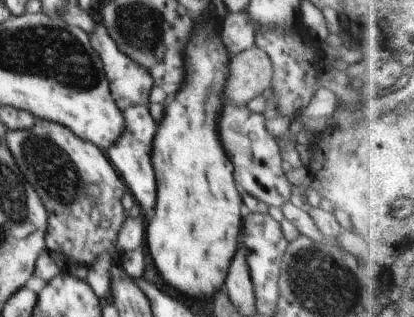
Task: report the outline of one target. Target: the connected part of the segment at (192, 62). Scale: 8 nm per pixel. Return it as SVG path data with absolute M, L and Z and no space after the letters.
M216 20L211 28L203 28L193 34L189 42L189 50L185 56L185 64L189 66L189 78L185 78L185 86L177 92L173 102L165 108L165 118L157 128L157 136L153 140L153 168L157 176L157 206L155 216L146 226L146 241L149 252L155 258L155 266L161 272L161 278L177 292L203 300L213 296L227 278L227 268L238 251L237 236L242 228L243 201L235 188L233 164L229 162L215 124L221 110L221 90L227 80L227 64L230 58L225 45L219 40L219 28L215 28Z

